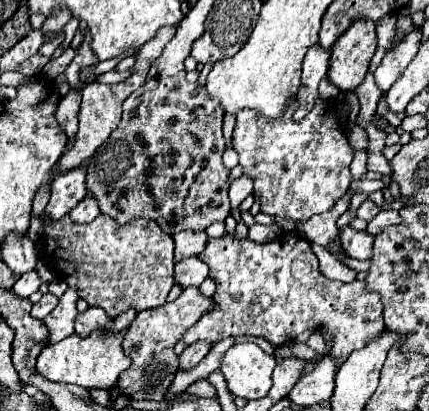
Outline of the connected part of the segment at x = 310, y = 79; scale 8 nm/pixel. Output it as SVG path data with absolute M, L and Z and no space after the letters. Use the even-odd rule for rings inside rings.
M313 45L307 51L307 57L303 61L303 75L301 75L301 89L299 89L299 107L293 115L295 121L301 121L315 105L315 101L319 99L317 87L319 81L325 77L327 69L329 69L329 57L331 53L327 49L323 49L321 45Z

